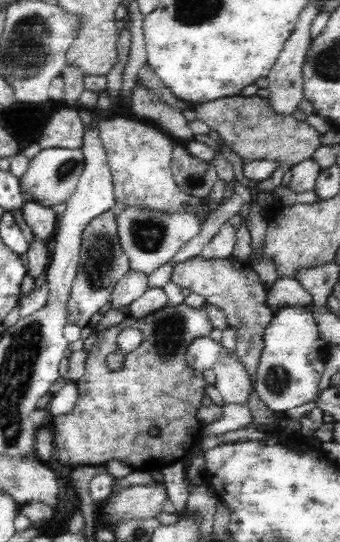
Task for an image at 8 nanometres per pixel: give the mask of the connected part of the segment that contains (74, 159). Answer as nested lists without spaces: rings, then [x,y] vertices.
[[[51,147],[51,149],[41,149],[29,160],[29,163],[28,170],[22,178],[19,178],[20,188],[29,195],[28,199],[40,203],[43,207],[52,208],[57,203],[66,203],[67,199],[75,193],[76,185],[82,174],[84,157],[81,148]]]

